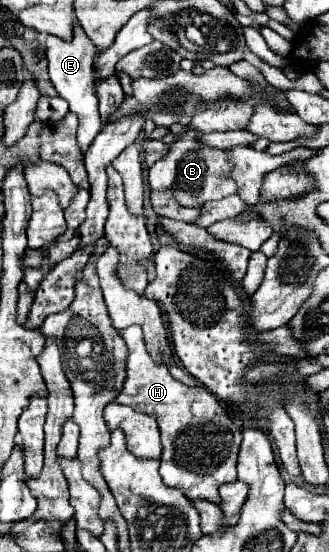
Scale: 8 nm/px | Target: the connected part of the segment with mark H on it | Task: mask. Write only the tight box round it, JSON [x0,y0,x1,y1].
[119,326,241,504]

